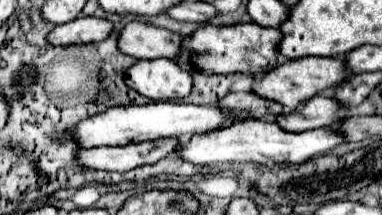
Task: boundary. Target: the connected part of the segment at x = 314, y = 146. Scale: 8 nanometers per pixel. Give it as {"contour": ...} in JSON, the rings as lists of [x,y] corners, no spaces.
{"contour":[[[247,119],[247,121],[235,121],[231,125],[223,125],[215,131],[191,135],[191,139],[183,141],[179,149],[175,149],[175,155],[183,161],[189,161],[193,165],[215,165],[225,161],[253,161],[261,165],[275,165],[275,163],[303,163],[307,159],[313,159],[333,147],[343,143],[343,137],[335,129],[311,129],[301,133],[283,131],[275,121],[271,119]]]}

